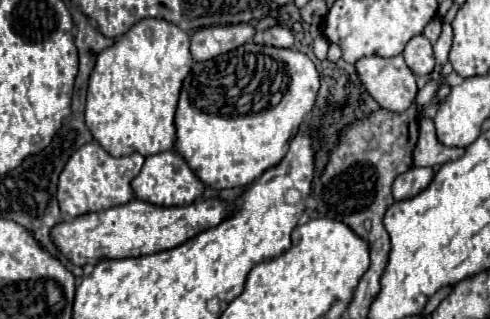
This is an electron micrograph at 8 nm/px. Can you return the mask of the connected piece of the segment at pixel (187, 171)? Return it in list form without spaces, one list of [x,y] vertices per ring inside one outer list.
[[[166,151],[166,153],[146,157],[140,175],[132,181],[132,189],[136,197],[142,201],[148,201],[152,205],[172,207],[172,205],[190,205],[196,199],[200,199],[204,193],[204,183],[196,179],[196,173],[188,167],[182,155],[178,155],[176,151]]]

